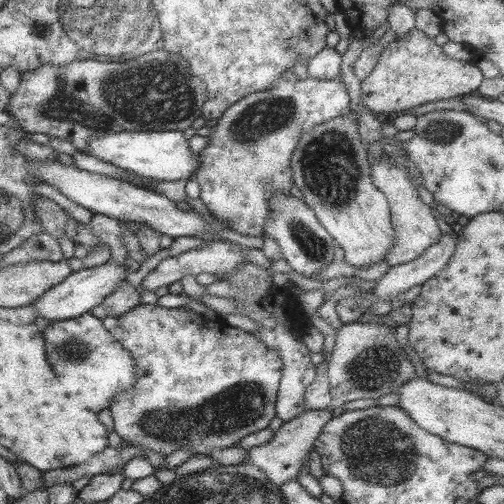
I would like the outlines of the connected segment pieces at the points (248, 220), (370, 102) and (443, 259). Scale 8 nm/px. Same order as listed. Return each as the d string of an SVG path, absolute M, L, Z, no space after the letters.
M286 70L268 89L247 94L232 104L225 110L221 119L218 119L216 126L204 131L209 136L210 143L200 151L200 167L194 176L201 185L202 202L211 214L220 222L224 222L230 230L244 236L263 236L264 224L270 212L270 196L276 192L288 194L290 188L295 185L290 158L298 144L298 138L320 124L350 115L350 101L347 88L341 79L315 79L309 76L301 80L293 70Z
M415 28L405 38L390 42L370 75L361 80L360 105L371 114L403 113L428 102L448 100L477 90L485 79L477 66L447 57L435 40Z
M458 233L444 234L438 243L424 250L419 258L410 263L394 266L380 279L375 280L372 291L378 299L386 302L395 300L398 294L410 290L412 286L420 286L435 278L438 271L443 270L456 252Z

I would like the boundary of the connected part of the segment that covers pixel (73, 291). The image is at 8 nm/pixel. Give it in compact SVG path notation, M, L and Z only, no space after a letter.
M108 262L107 264L98 266L97 268L81 269L79 272L73 272L64 278L62 282L38 297L33 304L33 310L36 315L45 317L46 320L61 321L78 318L84 313L90 313L91 310L98 306L112 291L116 290L116 286L122 281L126 281L126 276L133 271L136 266L124 266Z

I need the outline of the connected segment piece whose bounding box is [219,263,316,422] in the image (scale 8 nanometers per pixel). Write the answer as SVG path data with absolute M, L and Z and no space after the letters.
M252 263L238 267L233 274L224 274L220 280L226 280L230 285L238 286L246 295L234 298L240 314L244 314L259 326L256 335L264 345L276 351L282 357L282 378L277 394L276 416L283 422L292 420L304 412L304 392L316 378L316 365L310 361L310 351L302 338L302 320L305 318L299 311L296 297L289 291L282 292L272 284L274 274L268 269L260 268Z

